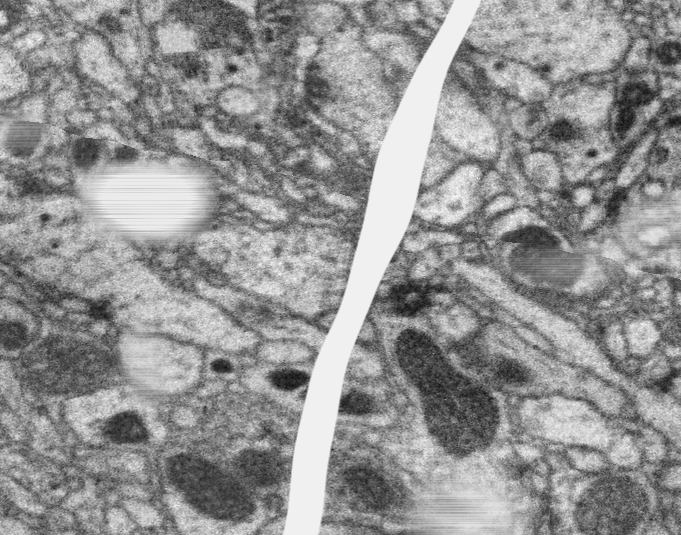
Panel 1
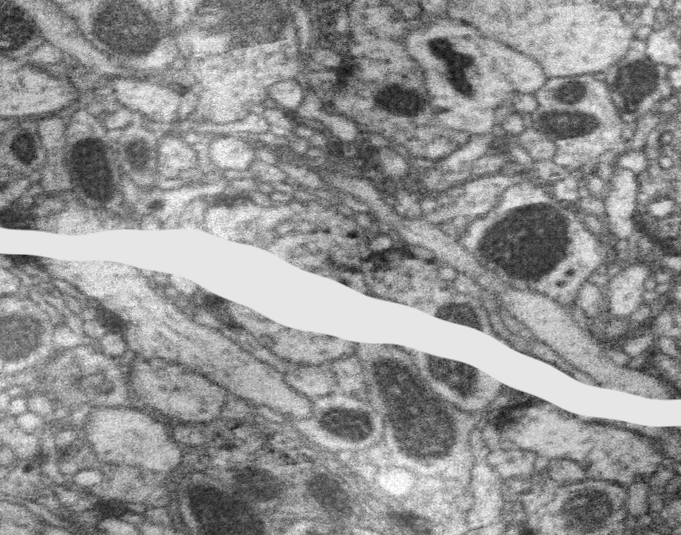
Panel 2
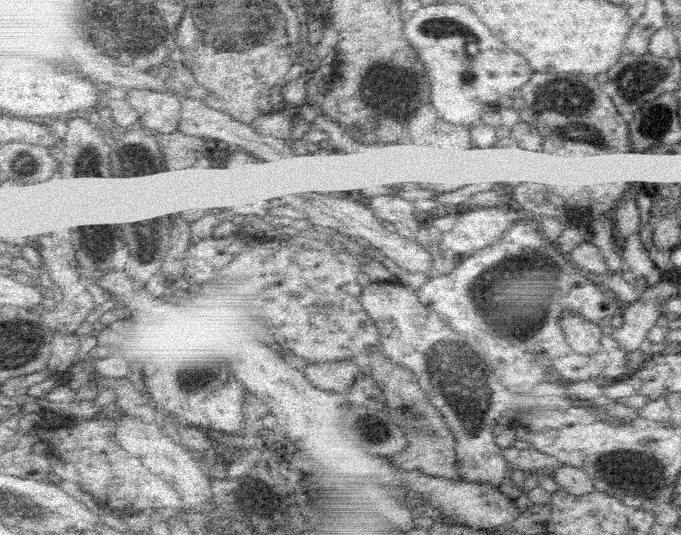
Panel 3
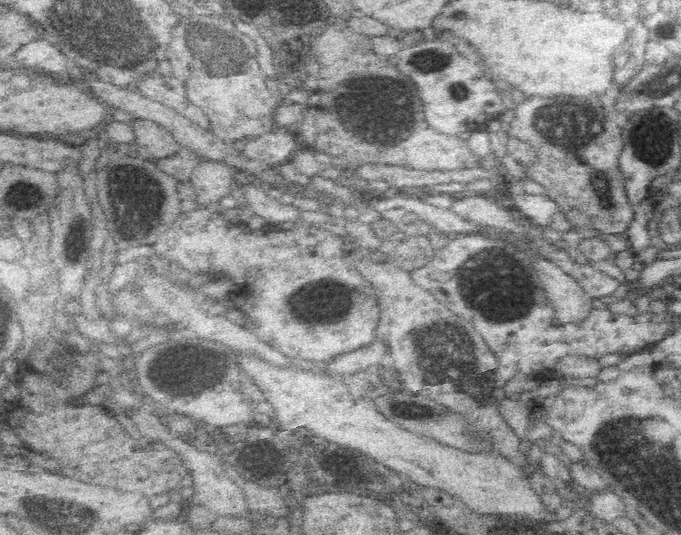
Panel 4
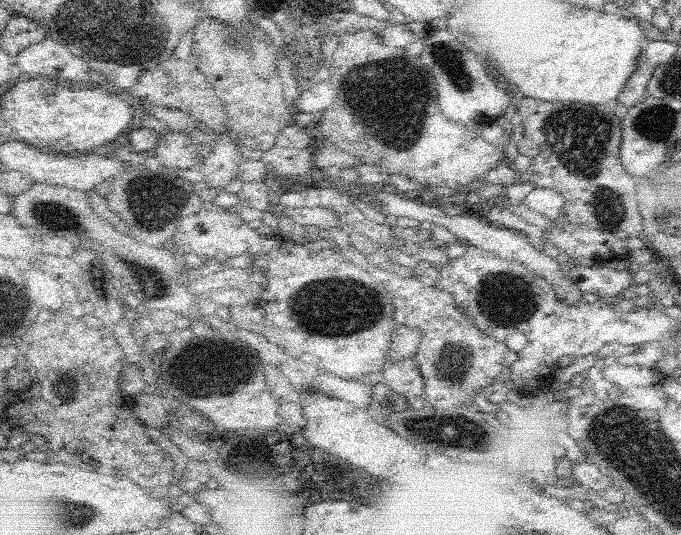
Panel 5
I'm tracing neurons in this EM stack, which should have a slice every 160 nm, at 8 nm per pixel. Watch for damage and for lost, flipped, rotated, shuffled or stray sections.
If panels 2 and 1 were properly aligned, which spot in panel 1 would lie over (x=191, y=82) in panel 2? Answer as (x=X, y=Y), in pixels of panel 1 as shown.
(x=162, y=83)

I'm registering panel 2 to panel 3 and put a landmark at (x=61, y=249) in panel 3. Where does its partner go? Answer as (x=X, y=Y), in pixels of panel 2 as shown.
(x=62, y=212)

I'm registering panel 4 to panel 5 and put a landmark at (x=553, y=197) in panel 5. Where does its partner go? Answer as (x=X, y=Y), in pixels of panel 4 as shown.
(x=551, y=202)

